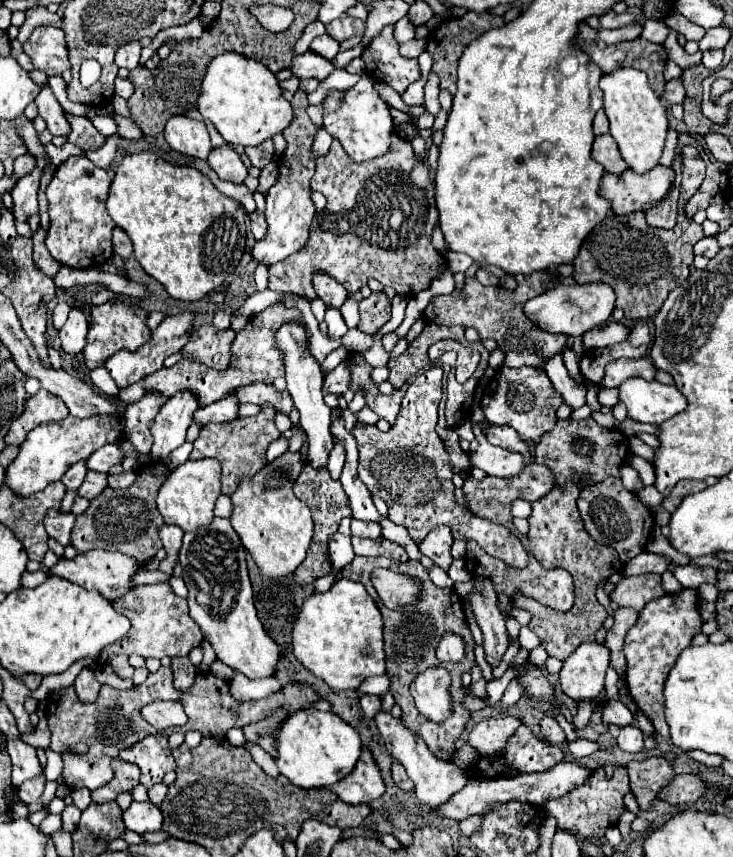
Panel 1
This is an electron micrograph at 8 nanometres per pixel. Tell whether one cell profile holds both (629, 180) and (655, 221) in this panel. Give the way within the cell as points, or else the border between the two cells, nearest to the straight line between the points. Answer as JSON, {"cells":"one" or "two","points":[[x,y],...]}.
{"cells":"two","points":[[645,212],[666,197],[672,188],[676,175]]}

